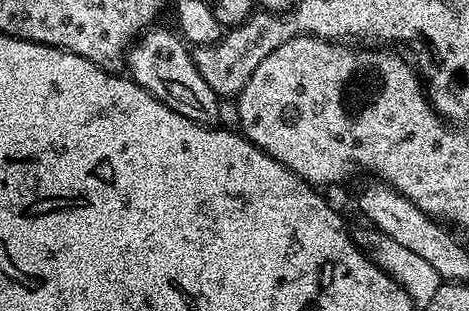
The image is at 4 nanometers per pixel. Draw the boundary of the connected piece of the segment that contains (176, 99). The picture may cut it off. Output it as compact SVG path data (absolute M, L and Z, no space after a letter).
M152 27L139 34L137 40L125 54L126 72L131 80L137 82L149 95L153 95L187 119L199 124L211 125L219 113L220 98L193 63L191 49L174 31Z

